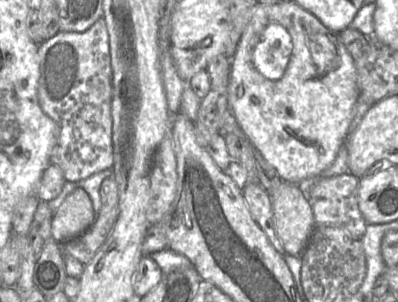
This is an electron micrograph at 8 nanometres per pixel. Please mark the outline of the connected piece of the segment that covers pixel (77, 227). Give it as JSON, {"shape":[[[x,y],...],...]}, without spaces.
{"shape":[[[76,188],[63,201],[53,215],[52,237],[59,244],[77,238],[95,221],[95,213],[89,195]]]}

